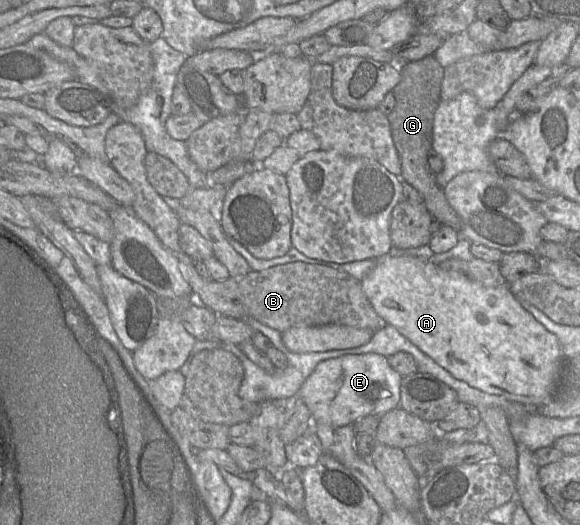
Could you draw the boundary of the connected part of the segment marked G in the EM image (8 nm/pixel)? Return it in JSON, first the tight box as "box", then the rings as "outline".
{"box":[387,55,462,232],"outline":[[[433,55],[397,67],[400,68],[401,80],[391,91],[396,103],[387,117],[400,158],[400,177],[402,181],[408,182],[420,192],[426,208],[433,217],[437,218],[442,225],[450,226],[459,232],[462,228],[461,219],[448,203],[443,188],[437,182],[437,174],[432,171],[428,163],[428,154],[433,142],[434,116],[441,102],[441,86],[445,68]]]}

